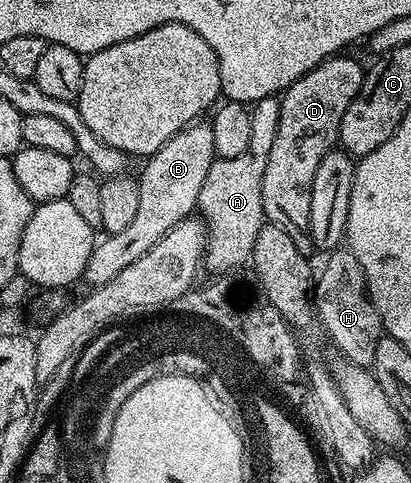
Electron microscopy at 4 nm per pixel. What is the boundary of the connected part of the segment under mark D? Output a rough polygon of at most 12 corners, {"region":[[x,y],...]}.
{"region":[[329,56],[279,97],[262,174],[267,223],[310,222],[318,162],[365,65]]}

